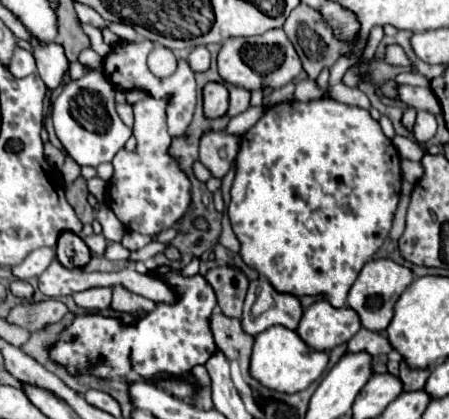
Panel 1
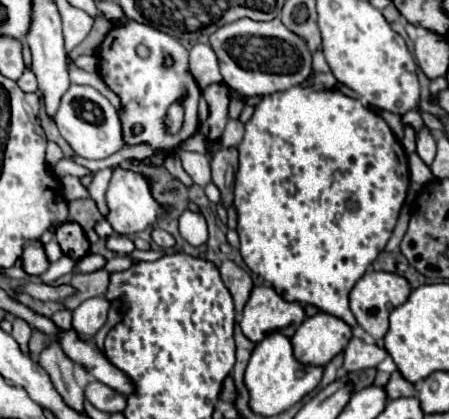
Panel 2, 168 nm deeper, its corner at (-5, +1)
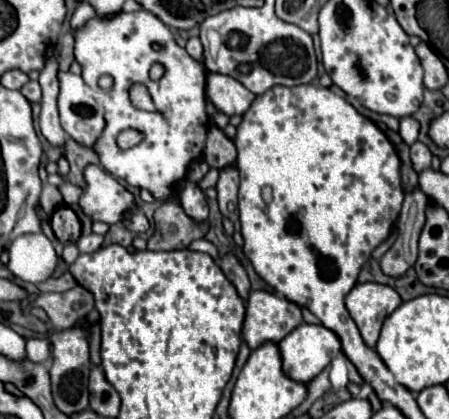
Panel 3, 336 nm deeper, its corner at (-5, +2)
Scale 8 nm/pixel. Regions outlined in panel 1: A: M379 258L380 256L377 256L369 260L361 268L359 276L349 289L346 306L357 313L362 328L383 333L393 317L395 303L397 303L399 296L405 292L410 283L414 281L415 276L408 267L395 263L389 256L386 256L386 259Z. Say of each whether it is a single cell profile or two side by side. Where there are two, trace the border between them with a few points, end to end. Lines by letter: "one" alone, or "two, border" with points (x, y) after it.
A: one

